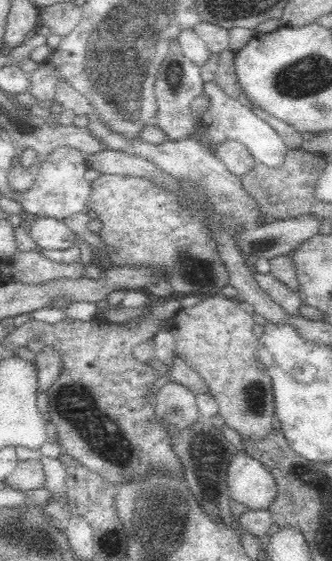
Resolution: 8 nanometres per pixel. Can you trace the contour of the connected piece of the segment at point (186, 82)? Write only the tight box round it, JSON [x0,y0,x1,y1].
[154,52,204,142]

